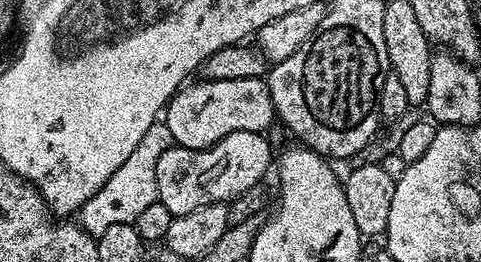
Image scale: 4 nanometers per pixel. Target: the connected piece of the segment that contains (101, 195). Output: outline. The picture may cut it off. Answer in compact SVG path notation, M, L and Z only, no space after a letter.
M163 122L150 126L147 134L139 138L139 144L131 150L130 156L118 163L115 174L111 174L111 178L107 178L107 182L103 182L91 198L87 198L79 213L81 227L96 238L103 234L103 230L116 224L136 225L139 214L143 214L147 206L158 203L155 166L159 166L159 158L163 158L171 147L174 147L171 130L167 130Z

